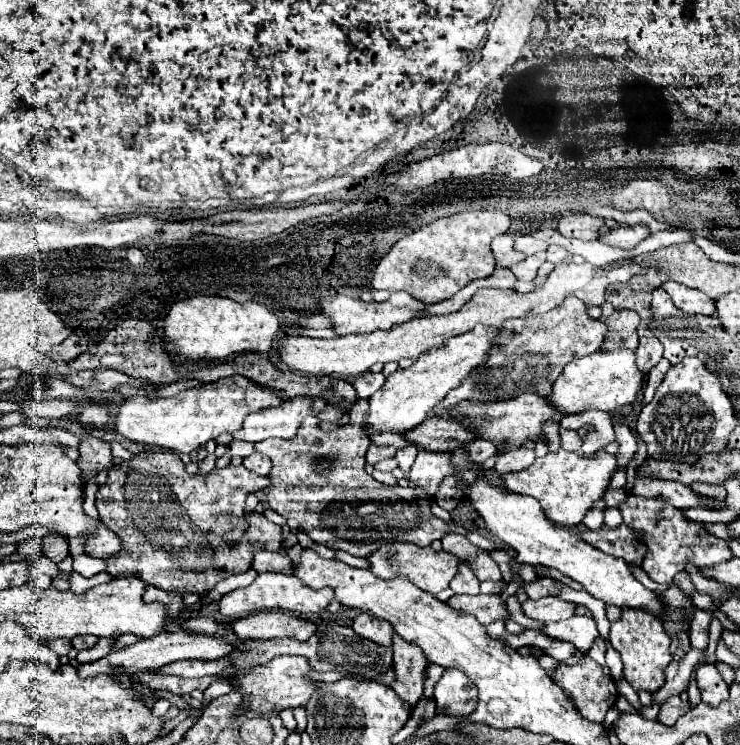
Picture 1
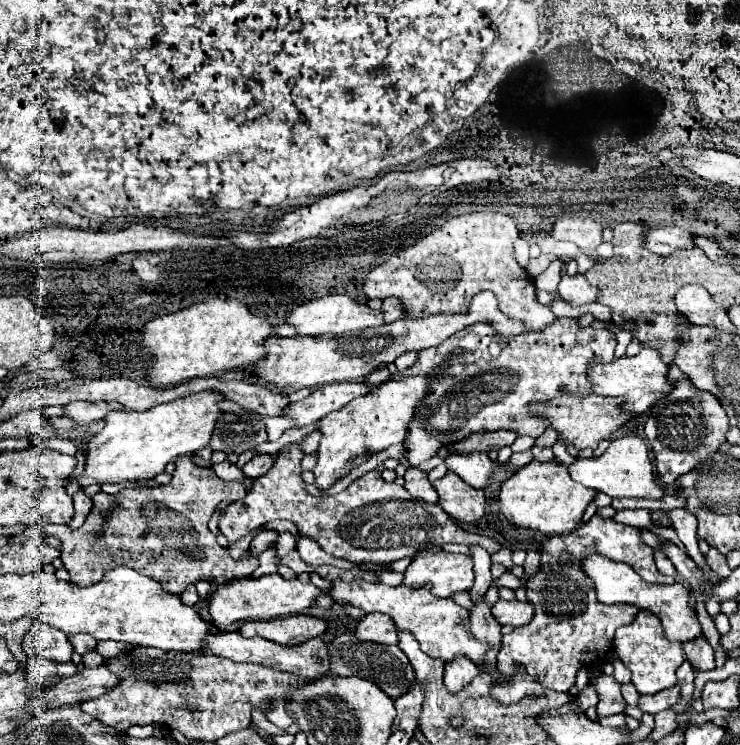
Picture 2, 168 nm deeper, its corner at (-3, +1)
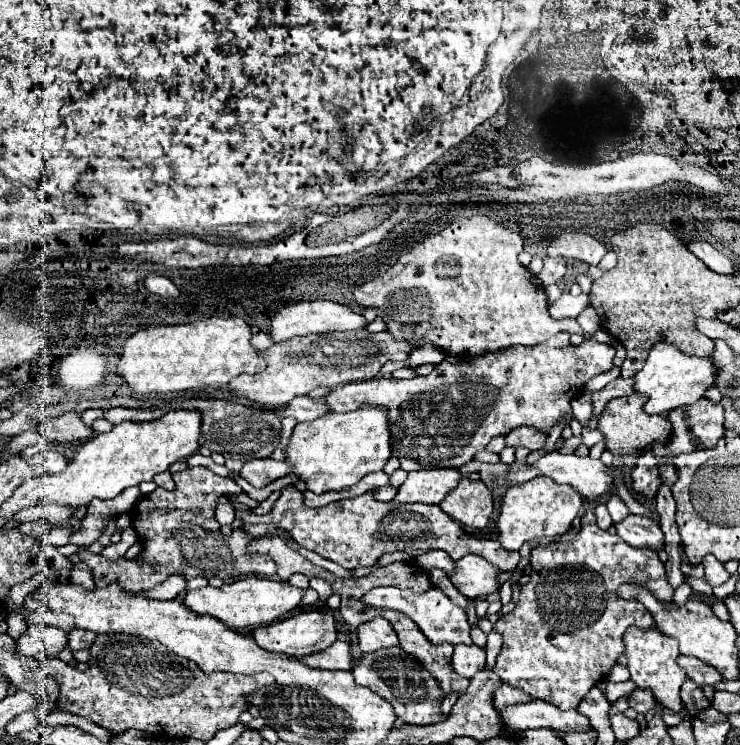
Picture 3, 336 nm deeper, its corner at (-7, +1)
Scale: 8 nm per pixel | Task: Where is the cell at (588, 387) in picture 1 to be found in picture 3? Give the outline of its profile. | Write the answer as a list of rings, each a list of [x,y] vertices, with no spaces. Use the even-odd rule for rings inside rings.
[[[660,342],[650,350],[644,368],[634,376],[634,380],[636,392],[648,396],[644,410],[648,414],[666,414],[672,408],[682,408],[704,398],[704,392],[716,384],[716,364],[712,364],[712,358],[688,356],[676,346]]]

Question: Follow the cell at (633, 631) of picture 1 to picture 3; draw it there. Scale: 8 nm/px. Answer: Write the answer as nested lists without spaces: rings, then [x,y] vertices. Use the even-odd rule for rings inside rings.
[[[630,626],[624,632],[624,654],[628,658],[628,670],[632,674],[632,682],[638,688],[648,688],[656,702],[674,710],[674,712],[682,712],[682,700],[680,700],[680,686],[686,680],[686,672],[676,664],[676,658],[680,656],[678,652],[678,644],[676,640],[664,636],[660,630],[640,630],[636,626]]]

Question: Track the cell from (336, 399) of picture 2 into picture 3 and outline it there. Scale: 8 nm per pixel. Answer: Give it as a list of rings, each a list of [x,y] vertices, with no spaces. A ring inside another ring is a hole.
[[[560,332],[556,336],[552,336],[550,340],[546,340],[544,344],[538,344],[538,346],[512,346],[512,348],[506,348],[506,350],[498,350],[498,352],[486,352],[482,356],[476,356],[476,358],[464,358],[464,356],[446,356],[430,376],[416,376],[412,380],[396,380],[396,378],[372,378],[372,380],[364,380],[364,382],[352,382],[352,384],[344,384],[336,390],[332,390],[328,396],[326,396],[326,402],[330,406],[332,412],[352,412],[352,410],[358,410],[358,408],[364,408],[364,406],[382,406],[382,408],[388,408],[388,422],[390,422],[390,432],[392,432],[392,456],[396,456],[400,460],[400,470],[404,472],[418,472],[418,470],[434,470],[434,468],[460,468],[464,466],[466,462],[474,460],[474,456],[486,448],[486,444],[494,438],[494,436],[500,436],[500,434],[506,434],[510,432],[512,428],[518,428],[518,426],[534,426],[542,432],[550,432],[550,428],[554,424],[560,422],[560,418],[564,420],[572,420],[572,408],[570,408],[570,400],[584,388],[586,380],[598,376],[598,374],[604,374],[608,370],[612,370],[612,358],[616,354],[616,350],[608,344],[600,344],[596,340],[588,340],[588,342],[582,342],[580,346],[570,346],[570,334],[568,332]],[[444,400],[450,400],[454,406],[452,408],[444,408]]]

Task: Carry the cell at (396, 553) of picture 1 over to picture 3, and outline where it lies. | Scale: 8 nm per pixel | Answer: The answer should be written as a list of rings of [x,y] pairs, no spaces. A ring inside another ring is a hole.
[[[468,554],[456,562],[456,572],[450,580],[466,598],[476,600],[500,590],[498,574],[500,568],[476,554]]]

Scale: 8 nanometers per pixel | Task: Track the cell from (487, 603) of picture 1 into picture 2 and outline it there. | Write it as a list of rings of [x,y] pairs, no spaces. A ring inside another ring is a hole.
[[[498,600],[492,606],[492,614],[500,626],[508,626],[508,624],[510,626],[524,626],[534,616],[534,604],[532,602],[518,602],[518,600],[514,600],[514,602]]]

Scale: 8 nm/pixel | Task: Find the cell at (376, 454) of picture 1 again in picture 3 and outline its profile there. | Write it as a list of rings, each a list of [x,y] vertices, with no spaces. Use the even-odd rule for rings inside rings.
[[[266,458],[266,460],[248,460],[244,462],[242,470],[240,470],[240,476],[252,484],[254,488],[264,488],[266,484],[286,476],[290,470],[290,464],[288,462],[276,462],[272,458]]]

